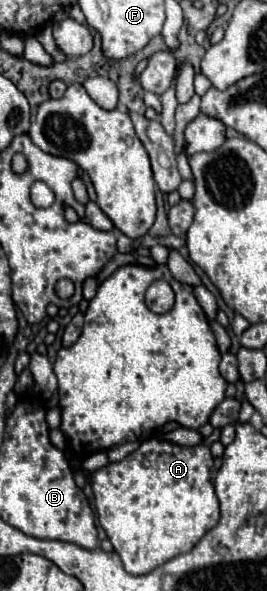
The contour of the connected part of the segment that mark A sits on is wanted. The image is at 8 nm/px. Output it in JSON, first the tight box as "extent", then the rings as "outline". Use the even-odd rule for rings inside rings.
{"extent":[90,437,220,575],"outline":[[[152,437],[118,463],[90,473],[93,504],[124,569],[146,575],[180,553],[188,553],[220,519],[220,503],[210,479],[214,459],[208,445],[174,445]]]}

